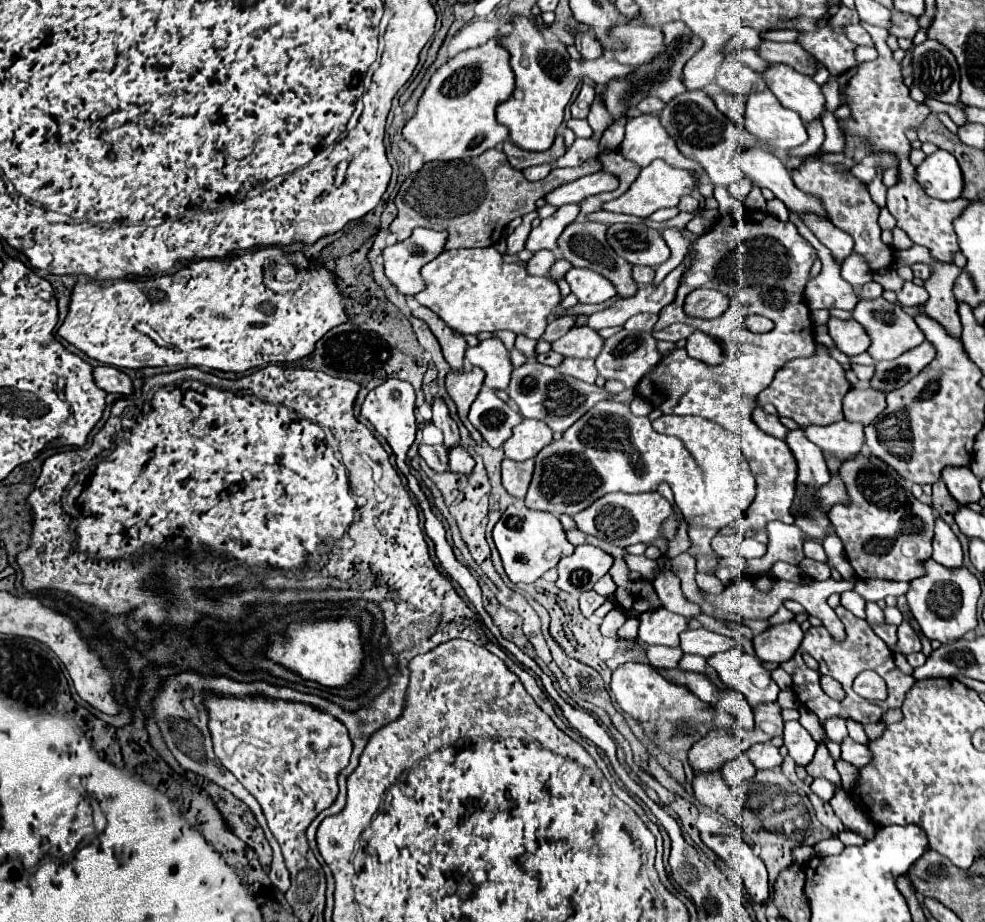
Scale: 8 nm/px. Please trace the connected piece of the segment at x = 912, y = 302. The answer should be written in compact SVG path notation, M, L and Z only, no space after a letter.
M904 282L902 290L898 292L898 302L904 306L922 306L928 300L928 292L924 286L918 286L914 282Z

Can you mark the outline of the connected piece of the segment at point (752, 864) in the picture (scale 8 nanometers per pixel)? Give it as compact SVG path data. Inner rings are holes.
M702 836L702 842L722 858L738 876L744 878L746 890L756 904L768 904L768 872L764 862L752 854L752 848L740 836Z

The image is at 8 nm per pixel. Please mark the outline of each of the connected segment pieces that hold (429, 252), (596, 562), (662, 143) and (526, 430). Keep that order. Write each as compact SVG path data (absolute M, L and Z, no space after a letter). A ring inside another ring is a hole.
M416 228L410 238L384 248L384 274L404 296L422 290L420 268L442 252L446 232Z
M580 544L576 546L574 554L560 558L556 566L558 568L556 586L568 594L592 590L592 586L610 570L612 564L614 556L610 556L608 552L590 544Z
M643 114L626 122L626 136L620 144L620 154L638 166L648 166L652 160L660 158L674 168L694 170L698 176L704 174L696 162L684 158L676 150L676 144L660 126L660 119L656 115Z
M522 420L514 426L512 436L504 442L504 454L512 460L528 460L534 458L544 446L552 442L552 430L544 422L538 420Z

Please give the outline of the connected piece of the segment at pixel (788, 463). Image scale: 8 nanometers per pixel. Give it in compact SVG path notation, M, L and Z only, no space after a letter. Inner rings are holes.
M758 212L754 218L734 222L732 226L716 224L696 240L694 252L706 254L698 256L698 262L692 264L692 268L706 274L694 272L692 276L696 278L692 278L690 282L704 288L720 290L730 298L730 306L722 316L714 320L688 318L682 310L682 304L686 294L696 286L686 284L684 278L680 282L676 300L660 310L654 332L674 322L692 324L696 326L696 330L710 334L722 346L724 362L718 366L708 366L686 356L684 350L672 350L670 354L660 356L658 364L640 378L640 382L636 384L636 392L662 414L694 414L718 422L740 438L744 450L748 448L744 456L750 464L752 476L756 478L756 498L744 518L722 528L720 532L750 536L750 532L754 530L764 530L772 520L780 520L786 524L794 522L790 506L796 496L798 462L786 442L764 434L756 426L756 422L752 420L752 410L756 406L754 398L772 382L774 372L780 366L784 366L788 360L810 358L816 354L810 308L804 302L804 286L808 282L808 272L816 260L816 250L806 242L804 236L798 234L798 228L790 220L780 222L768 212ZM748 314L760 314L774 320L774 330L768 334L754 334L746 330L744 318Z

